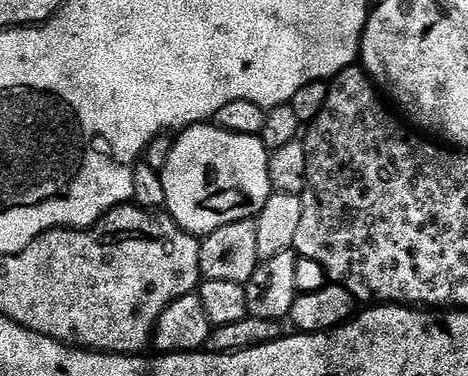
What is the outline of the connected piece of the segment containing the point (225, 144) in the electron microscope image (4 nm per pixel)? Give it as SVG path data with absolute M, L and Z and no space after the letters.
M201 123L179 130L172 143L170 159L166 159L166 167L159 170L162 191L166 191L164 209L185 231L197 235L210 234L230 223L253 220L260 214L262 207L266 207L266 199L270 199L273 193L269 156L269 149L260 142L259 137L231 133L219 129L214 123Z

